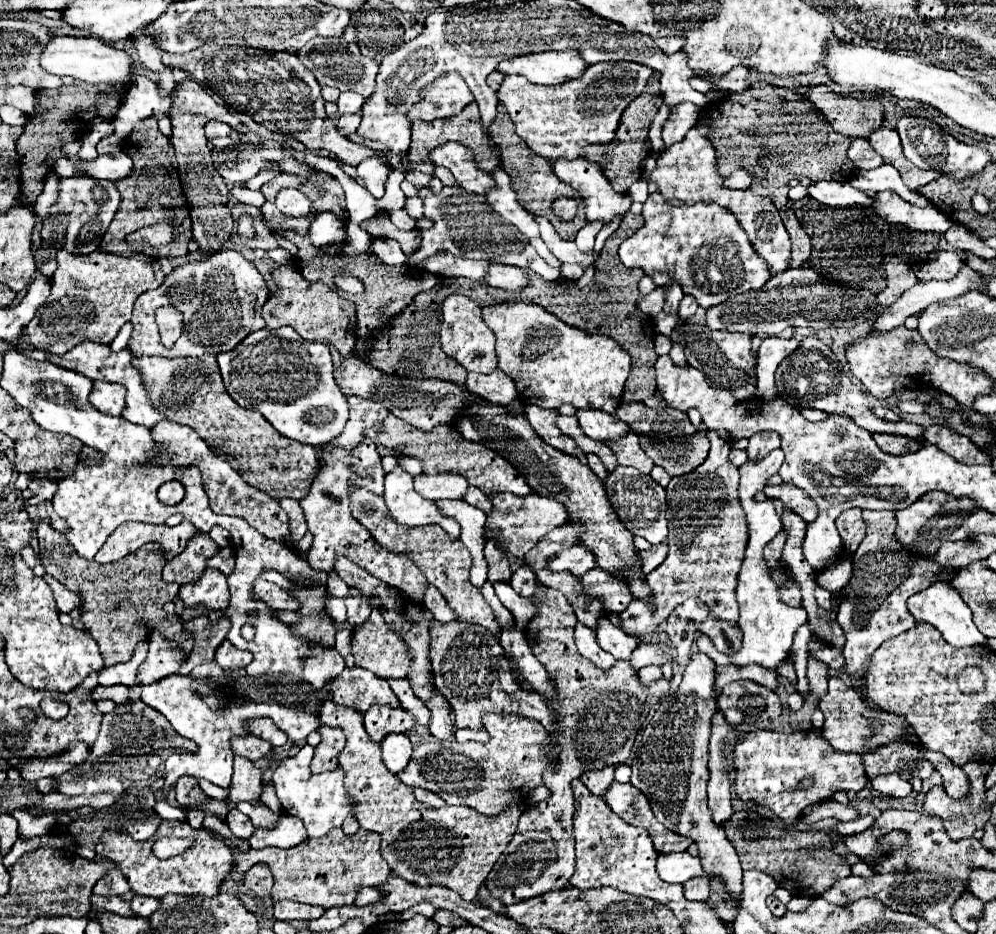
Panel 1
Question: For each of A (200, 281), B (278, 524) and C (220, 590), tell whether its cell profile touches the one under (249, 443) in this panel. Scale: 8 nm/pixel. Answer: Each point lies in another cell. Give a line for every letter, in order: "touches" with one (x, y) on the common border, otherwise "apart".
A: touches (175, 357)
B: touches (222, 458)
C: apart

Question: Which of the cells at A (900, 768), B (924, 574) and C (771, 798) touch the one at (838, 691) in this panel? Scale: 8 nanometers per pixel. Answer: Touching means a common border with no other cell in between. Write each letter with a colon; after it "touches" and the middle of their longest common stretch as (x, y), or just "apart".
A: touches (880, 746)
B: touches (864, 701)
C: touches (833, 747)

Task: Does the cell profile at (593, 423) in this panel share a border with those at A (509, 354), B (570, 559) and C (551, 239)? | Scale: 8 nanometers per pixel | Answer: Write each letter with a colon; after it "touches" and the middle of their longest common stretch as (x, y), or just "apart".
A: touches (596, 409)
B: apart
C: apart

